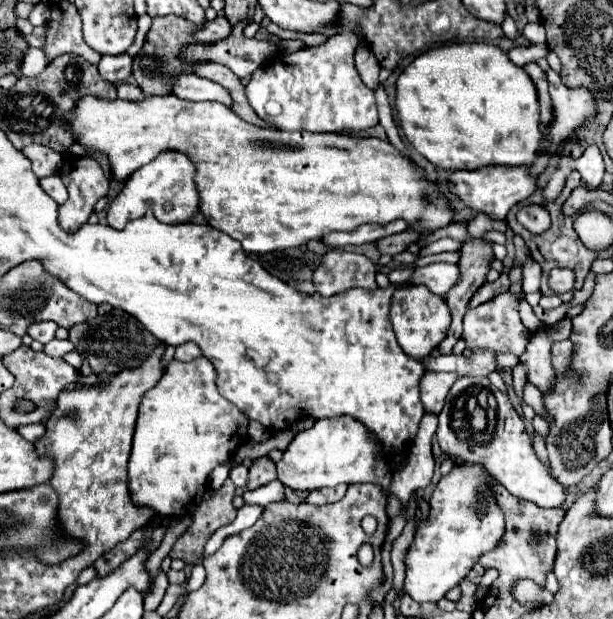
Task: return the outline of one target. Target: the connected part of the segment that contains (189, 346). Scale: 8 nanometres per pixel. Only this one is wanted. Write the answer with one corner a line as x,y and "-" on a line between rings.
186,342
186,344
176,346
174,358
180,360
180,362
190,362
190,360
194,360
194,358
198,358
198,356
202,356
202,352
200,352
200,348
198,348
194,342

